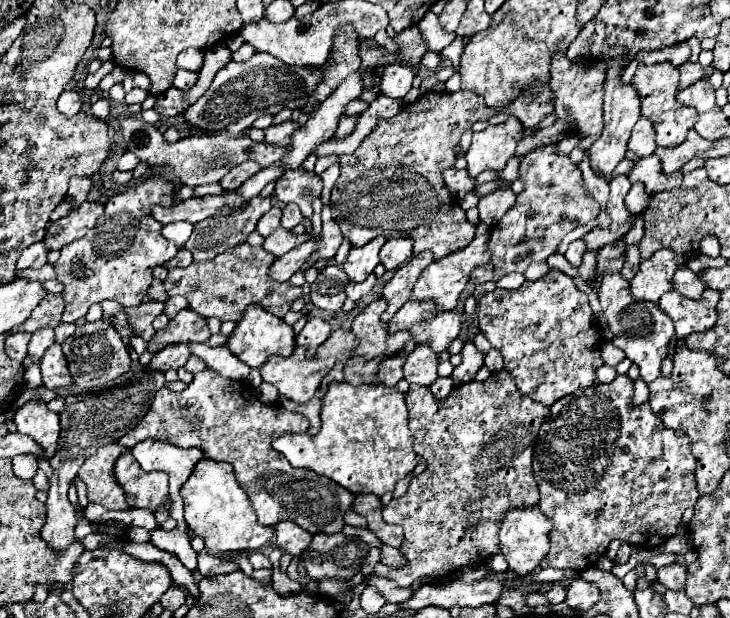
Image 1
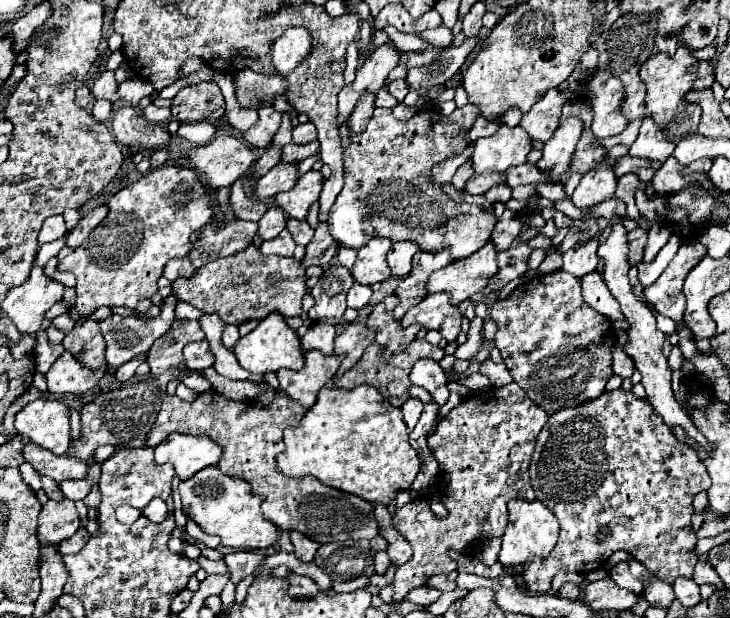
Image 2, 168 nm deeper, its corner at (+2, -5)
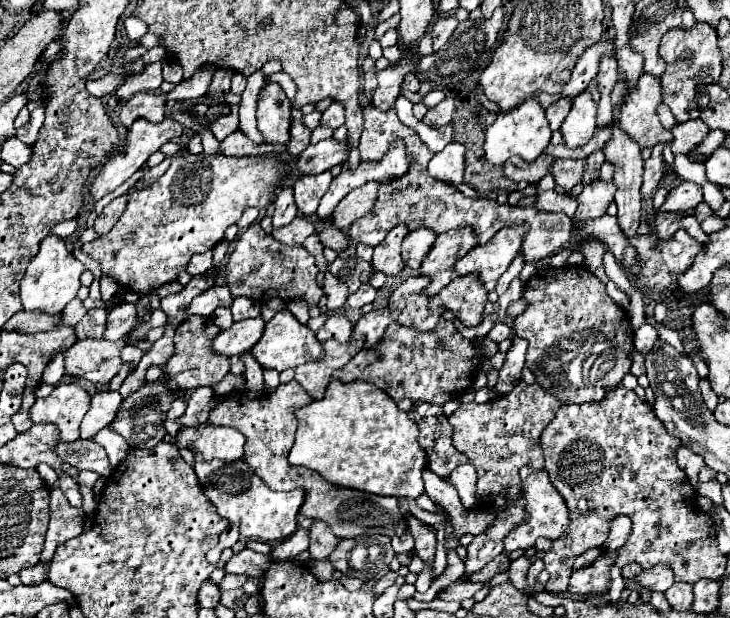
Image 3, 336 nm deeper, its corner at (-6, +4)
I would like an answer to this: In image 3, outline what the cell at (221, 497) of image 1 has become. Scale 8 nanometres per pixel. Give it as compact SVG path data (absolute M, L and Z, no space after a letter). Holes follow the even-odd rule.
M196 459L194 471L202 485L202 491L212 501L218 515L228 519L230 523L236 523L240 527L242 537L272 543L278 539L286 539L296 531L296 515L304 501L302 489L292 489L286 493L270 491L242 459L232 463L224 463L218 459L206 463L202 459Z

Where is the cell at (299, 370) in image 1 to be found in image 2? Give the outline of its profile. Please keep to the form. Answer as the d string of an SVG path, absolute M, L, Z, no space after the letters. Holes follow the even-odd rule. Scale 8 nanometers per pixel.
M318 350L306 352L306 364L302 370L280 370L278 380L280 388L294 400L298 400L306 410L314 406L318 392L330 378L334 378L342 356L326 356Z

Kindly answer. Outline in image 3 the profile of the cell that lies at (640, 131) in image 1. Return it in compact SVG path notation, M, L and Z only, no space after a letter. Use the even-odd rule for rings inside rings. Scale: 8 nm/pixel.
M692 119L686 123L678 123L672 127L672 153L688 153L694 145L698 145L706 133L710 129L700 121L700 119Z

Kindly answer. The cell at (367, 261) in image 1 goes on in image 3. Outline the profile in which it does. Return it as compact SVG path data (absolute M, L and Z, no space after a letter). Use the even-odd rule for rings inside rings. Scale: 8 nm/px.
M396 225L394 229L390 229L386 239L374 247L372 267L376 271L382 271L384 275L398 275L404 269L404 261L400 257L400 243L406 233L406 225Z

